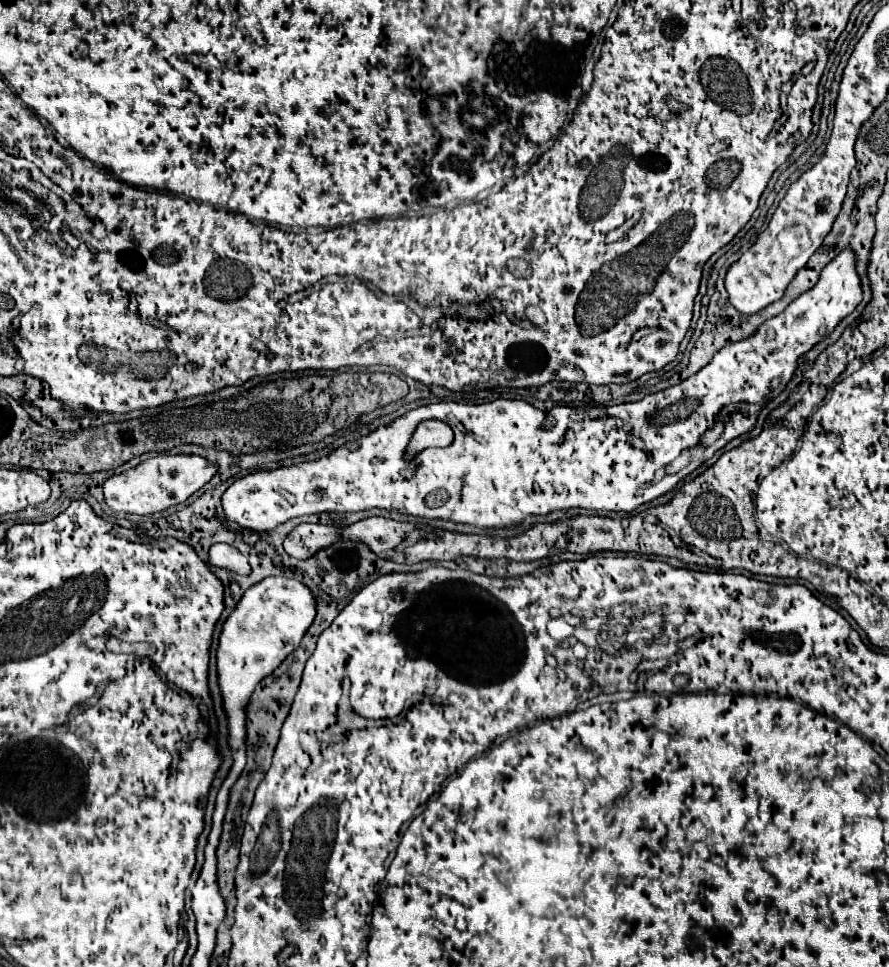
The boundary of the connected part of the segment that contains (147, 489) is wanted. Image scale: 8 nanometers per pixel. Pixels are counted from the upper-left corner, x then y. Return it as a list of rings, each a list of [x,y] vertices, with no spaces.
[[[159,454],[121,474],[111,476],[103,484],[103,494],[105,494],[105,502],[115,512],[153,514],[185,502],[191,494],[203,488],[217,470],[219,466],[215,462],[197,454]]]

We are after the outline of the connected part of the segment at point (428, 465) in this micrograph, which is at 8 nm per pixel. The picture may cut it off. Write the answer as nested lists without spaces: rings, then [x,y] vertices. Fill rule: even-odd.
[[[843,250],[833,262],[823,268],[819,282],[797,300],[793,300],[779,316],[763,322],[749,338],[723,346],[697,374],[663,392],[649,394],[639,402],[619,406],[571,408],[560,405],[555,406],[549,414],[537,410],[525,400],[505,398],[497,398],[481,405],[457,402],[427,404],[395,418],[387,426],[379,426],[377,430],[361,436],[355,442],[345,442],[329,456],[323,456],[319,460],[281,466],[277,470],[257,470],[235,480],[223,494],[223,510],[229,520],[257,532],[273,530],[289,518],[303,514],[359,512],[371,508],[395,510],[419,518],[445,518],[453,522],[473,524],[477,528],[501,528],[517,524],[529,514],[547,514],[551,510],[563,508],[631,512],[637,506],[673,490],[679,480],[699,468],[719,448],[751,430],[761,408],[767,402],[767,396],[781,392],[791,380],[799,356],[803,356],[825,336],[829,336],[829,332],[833,332],[833,328],[847,314],[851,314],[859,302],[861,286],[855,274],[855,254],[853,250]],[[425,418],[439,418],[447,422],[455,432],[455,440],[447,448],[427,448],[413,462],[405,462],[405,446],[415,426]],[[687,450],[695,450],[689,466],[675,474],[665,472],[665,468]]]

